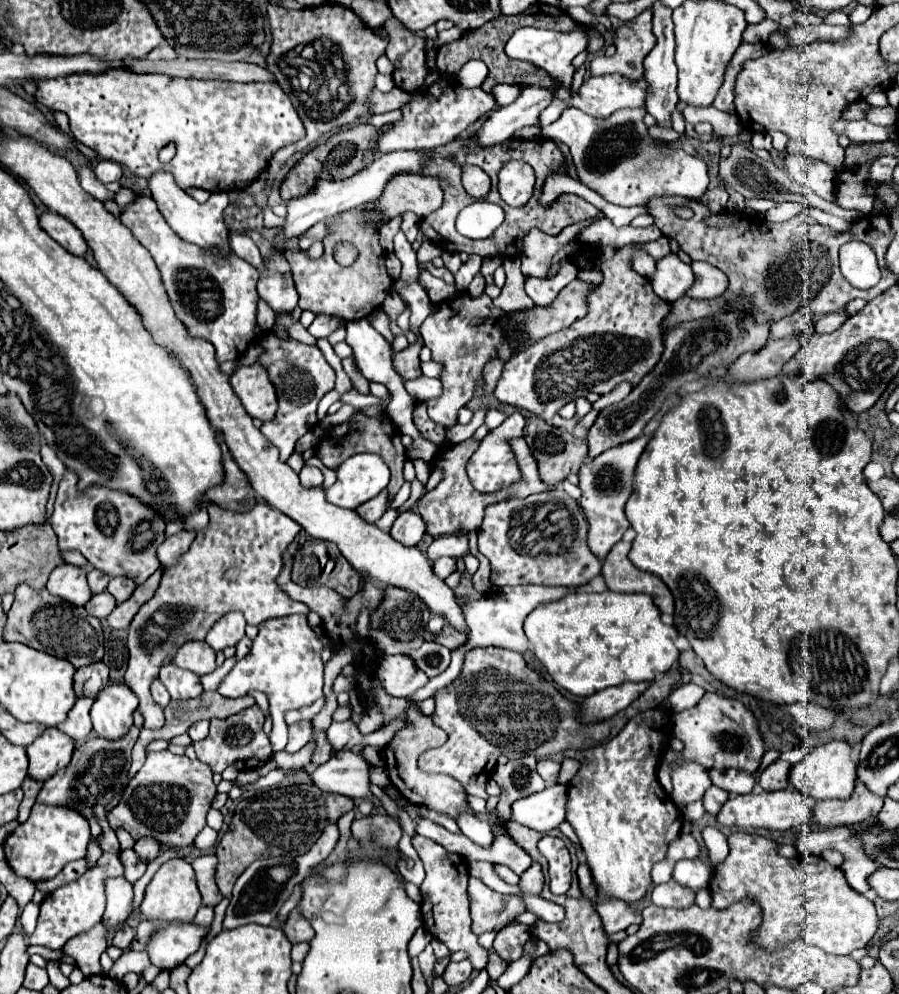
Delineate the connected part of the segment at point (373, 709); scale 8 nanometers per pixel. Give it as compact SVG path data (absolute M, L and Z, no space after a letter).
M370 705L370 709L366 709L366 713L362 715L362 721L358 723L358 731L362 735L368 735L376 729L380 729L382 723L382 711L378 706Z

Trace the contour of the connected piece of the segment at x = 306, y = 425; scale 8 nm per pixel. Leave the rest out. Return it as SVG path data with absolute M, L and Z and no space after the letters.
M264 331L258 337L258 345L262 347L262 355L258 357L256 363L268 371L268 377L272 379L272 385L276 387L278 395L278 411L274 419L266 421L260 427L260 431L280 449L280 459L286 461L294 453L296 441L318 423L316 419L318 401L330 389L334 389L336 375L316 345L304 345L294 339L282 339L276 337L272 331Z

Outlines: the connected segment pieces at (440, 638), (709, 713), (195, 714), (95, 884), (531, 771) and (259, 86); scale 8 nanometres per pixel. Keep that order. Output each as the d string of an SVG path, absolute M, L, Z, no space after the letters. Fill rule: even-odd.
M446 623L438 635L428 633L426 641L436 641L436 643L440 643L440 645L444 645L444 647L448 647L448 649L454 651L454 649L462 647L468 641L468 633L460 633L454 627L448 627L448 623Z
M708 693L692 709L672 715L672 733L684 743L682 757L686 761L696 761L706 769L724 769L734 767L746 773L754 773L760 767L764 755L764 741L758 733L758 727L752 723L736 723L724 713L726 699L716 693Z
M202 693L200 697L196 697L196 699L188 699L188 701L170 701L170 705L164 709L164 713L166 713L166 725L162 727L162 729L158 729L158 731L150 731L150 729L142 729L142 733L140 733L140 737L138 737L138 741L136 741L136 745L134 745L134 749L132 749L132 767L130 767L130 773L128 773L128 779L126 779L126 783L124 785L128 785L130 783L130 779L138 773L138 769L144 765L144 759L146 759L146 751L144 751L144 747L150 743L150 741L154 741L154 739L166 739L166 741L170 741L172 737L176 737L176 735L182 735L182 733L186 733L188 729L190 729L190 725L192 723L196 723L196 721L200 721L200 719L214 719L214 717L230 717L230 715L236 715L236 713L240 713L242 709L246 709L246 707L252 707L256 701L254 701L254 697L250 697L250 695L246 695L246 697L240 697L240 699L226 699L226 697L222 697L222 695L218 695L218 693Z
M102 853L102 859L98 867L84 873L80 879L74 879L72 883L66 883L62 889L52 891L40 907L40 917L36 931L28 937L30 945L42 945L48 949L62 949L68 939L92 929L104 915L106 907L106 893L104 893L104 879L118 877L124 873L124 867L120 863L118 855Z
M532 755L508 761L506 765L498 765L492 779L502 789L498 807L494 809L494 815L498 817L496 823L502 825L512 819L510 807L514 801L518 801L520 797L528 797L536 791L542 791L546 787L542 777L536 773L536 757Z
M108 69L108 71L102 71L102 73L72 73L72 75L66 75L66 77L56 77L56 79L40 79L36 83L36 101L46 105L48 109L54 109L54 111L62 111L68 115L70 119L70 131L74 135L76 141L80 141L82 145L90 147L92 151L96 151L100 157L104 159L110 159L110 161L116 161L120 165L124 165L132 175L140 177L140 179L150 179L152 173L156 171L168 171L174 175L178 187L182 189L188 189L188 187L200 187L200 189L206 189L210 193L220 193L220 191L234 191L234 189L244 189L246 185L250 185L268 165L270 157L274 151L278 151L280 147L286 147L290 143L296 143L304 137L304 125L296 113L296 109L292 107L288 95L284 95L284 91L280 91L280 85L278 83L228 83L228 81L204 81L204 79L184 79L184 77L170 77L170 75L164 75L164 73L134 73L134 71L128 71L128 69ZM168 143L174 143L176 145L176 155L170 163L162 165L160 159L158 159L158 153L162 147L166 147Z

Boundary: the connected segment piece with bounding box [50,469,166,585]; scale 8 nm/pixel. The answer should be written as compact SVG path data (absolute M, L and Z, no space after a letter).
M66 469L50 517L60 549L80 551L92 567L110 577L124 573L134 579L136 585L144 583L158 569L156 547L166 539L164 517L146 503L140 503L140 499L132 499L126 491L112 491L108 487L88 487L88 491L80 491L76 483L76 475Z

